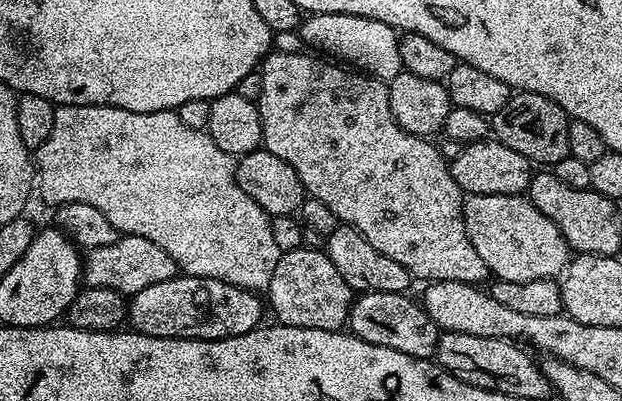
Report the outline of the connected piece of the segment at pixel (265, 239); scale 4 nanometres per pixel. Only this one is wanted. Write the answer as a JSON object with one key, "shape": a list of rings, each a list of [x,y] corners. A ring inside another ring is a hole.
{"shape":[[[59,106],[54,111],[54,131],[52,136],[36,152],[36,190],[42,193],[44,201],[50,208],[57,208],[64,204],[79,202],[80,204],[92,204],[92,208],[100,208],[108,221],[118,229],[119,235],[135,234],[144,236],[144,240],[152,240],[152,244],[160,244],[172,260],[176,260],[179,271],[183,275],[191,274],[197,278],[211,278],[212,280],[224,280],[224,284],[236,284],[236,288],[244,288],[255,292],[269,291],[272,284],[272,272],[276,272],[276,264],[284,253],[276,248],[276,240],[272,236],[271,215],[264,213],[260,204],[248,196],[240,188],[240,184],[234,175],[235,159],[224,148],[216,148],[206,130],[188,128],[184,120],[180,120],[177,112],[161,110],[160,112],[128,112],[115,106]]]}

